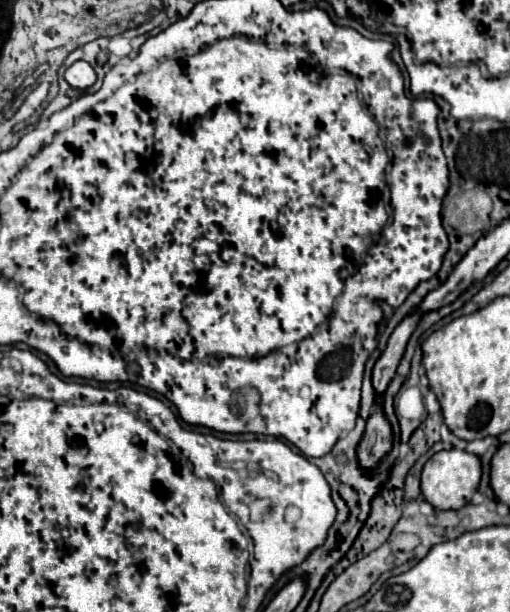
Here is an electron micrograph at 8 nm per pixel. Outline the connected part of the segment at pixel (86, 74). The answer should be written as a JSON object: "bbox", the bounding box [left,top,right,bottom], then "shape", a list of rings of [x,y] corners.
{"bbox":[66,61,96,89],"shape":[[[76,61],[72,67],[68,67],[68,71],[66,71],[66,81],[68,81],[74,89],[86,89],[86,87],[94,85],[96,73],[94,73],[94,69],[92,69],[86,61]]]}

